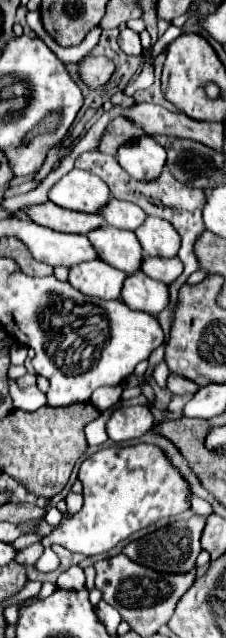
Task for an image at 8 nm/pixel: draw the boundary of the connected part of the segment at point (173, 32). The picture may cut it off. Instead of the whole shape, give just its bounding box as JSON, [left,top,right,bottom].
[150,24,182,65]

